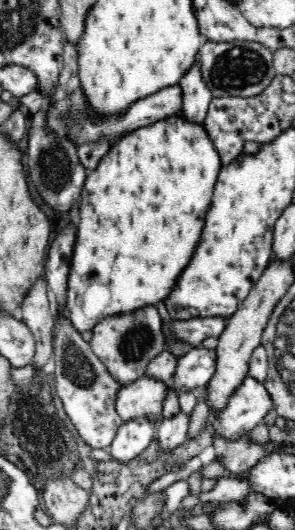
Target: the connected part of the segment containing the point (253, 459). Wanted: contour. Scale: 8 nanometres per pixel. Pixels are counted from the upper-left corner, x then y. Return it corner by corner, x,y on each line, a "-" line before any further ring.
247,435
233,442
224,442
222,438
214,438
217,455
221,458
221,462
224,461
223,466
229,470
231,478
237,481
245,480
246,473
257,464
259,458
271,454
263,452
264,448
274,446
271,442
266,445
246,443
246,437

